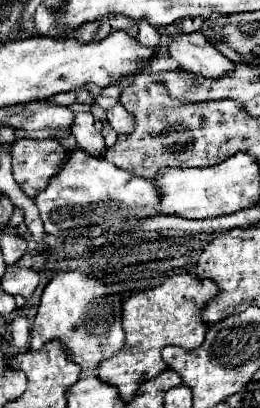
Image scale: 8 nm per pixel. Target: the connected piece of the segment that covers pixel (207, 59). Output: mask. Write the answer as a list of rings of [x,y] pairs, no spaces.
[[[199,32],[177,34],[165,44],[167,56],[177,60],[183,70],[203,74],[207,78],[221,78],[233,70],[233,62],[219,54]]]

